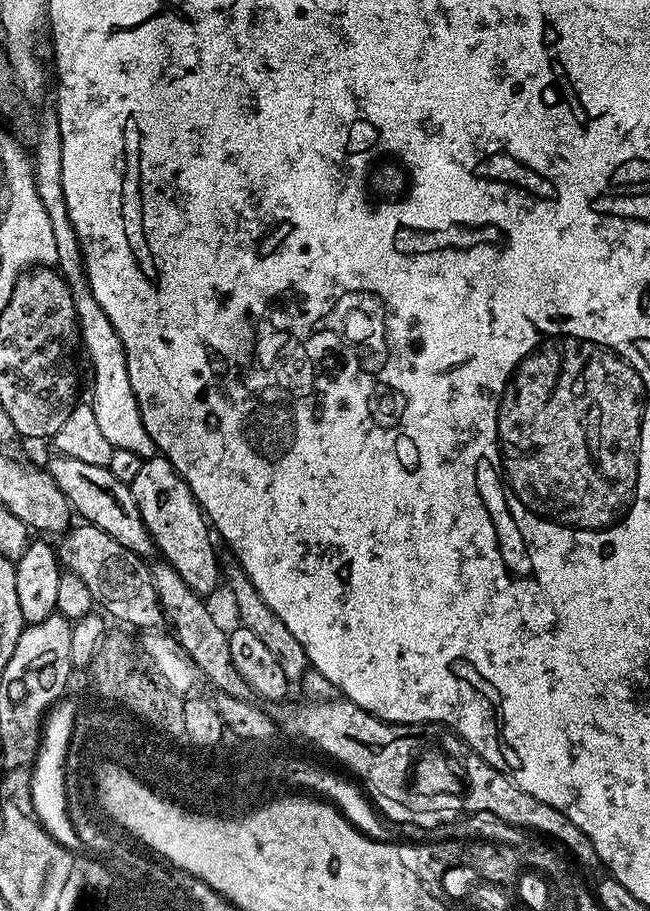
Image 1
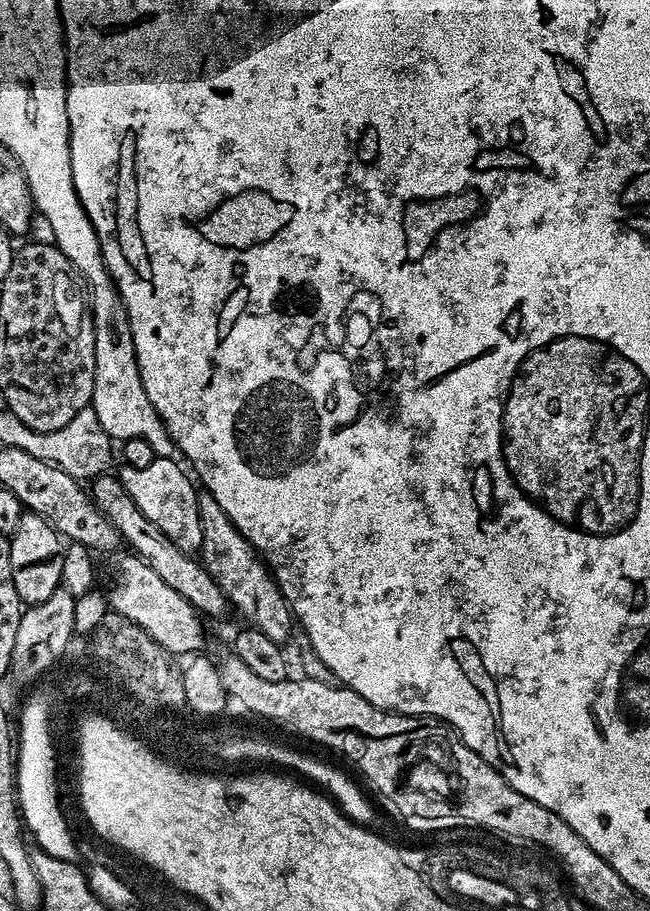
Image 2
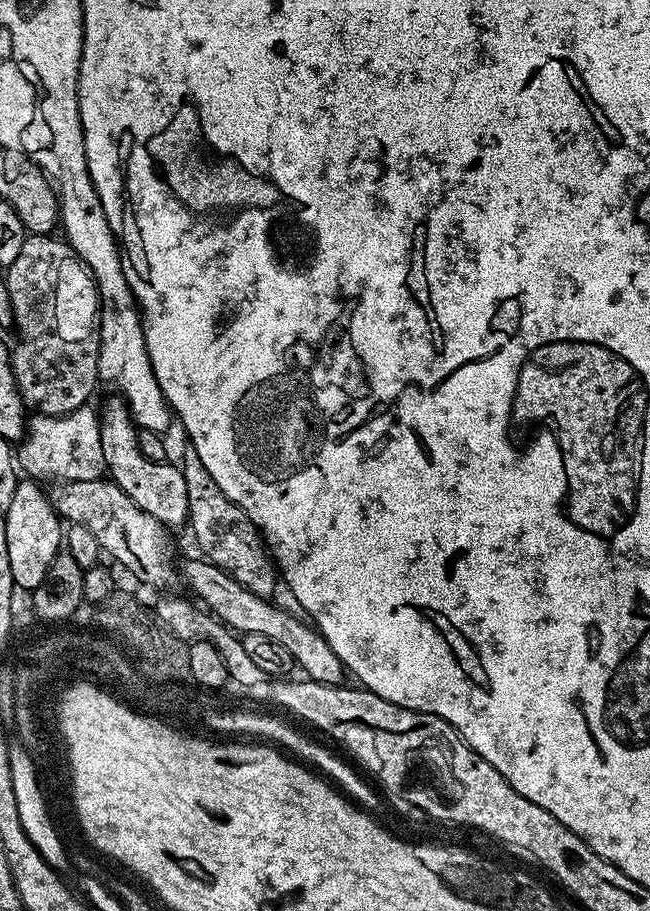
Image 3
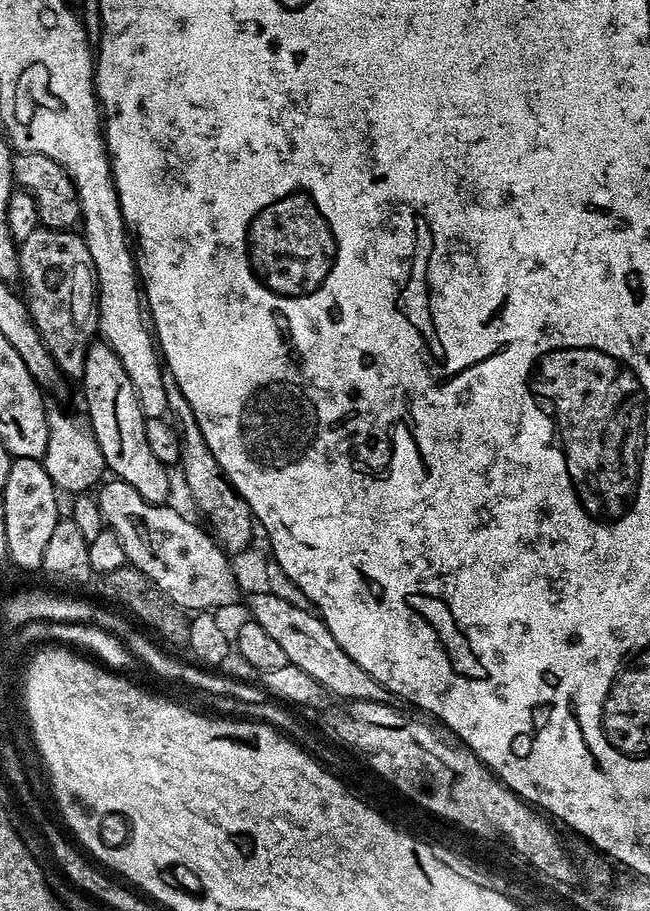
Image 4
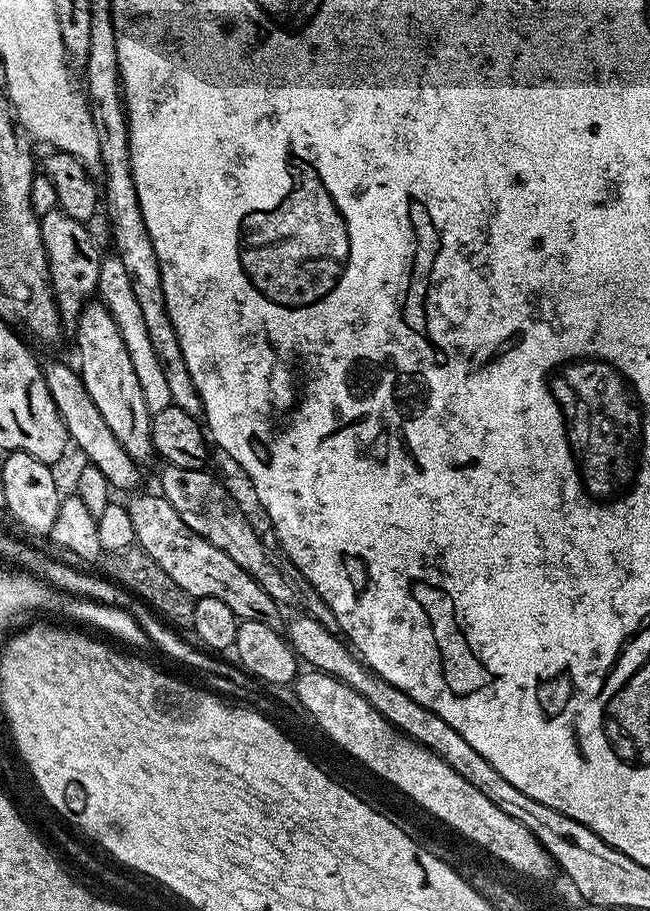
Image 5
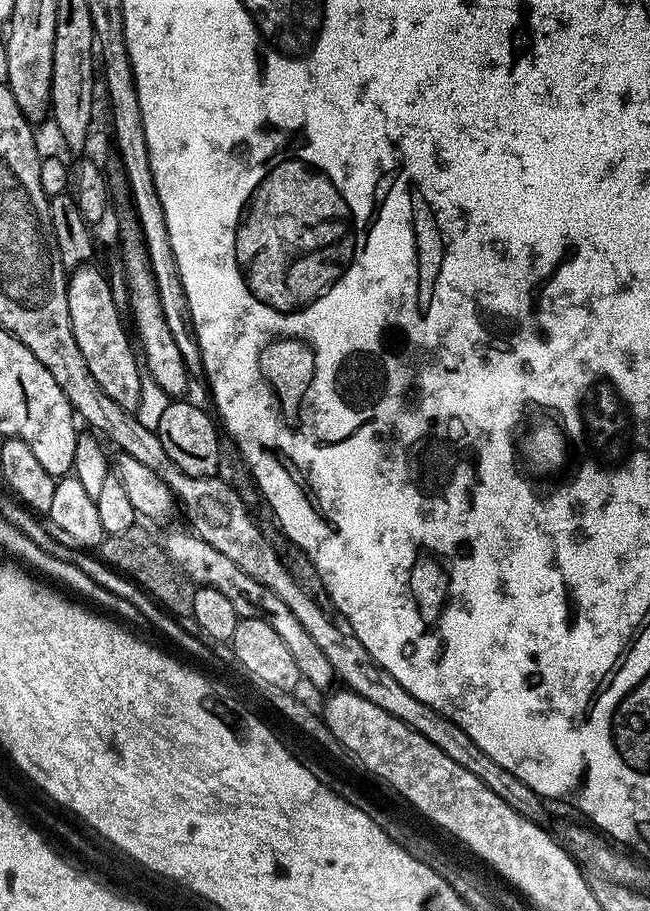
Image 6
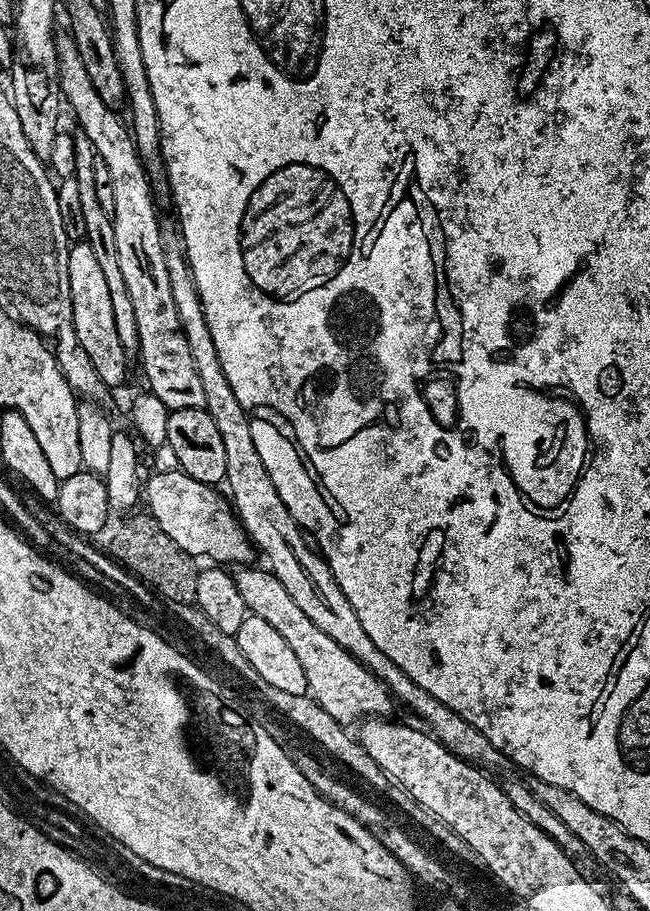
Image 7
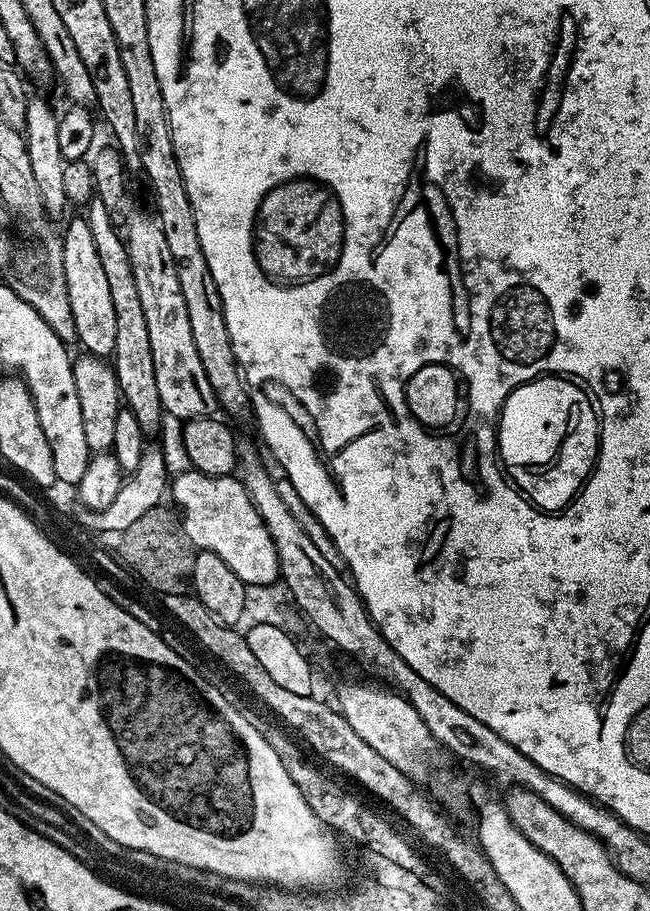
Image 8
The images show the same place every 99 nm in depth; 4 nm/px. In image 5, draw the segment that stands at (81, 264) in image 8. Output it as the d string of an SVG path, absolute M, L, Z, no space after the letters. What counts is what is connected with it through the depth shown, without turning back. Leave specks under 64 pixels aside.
M89 302L80 311L80 319L75 321L76 352L80 355L78 371L86 386L90 398L94 398L94 406L98 406L98 414L110 426L114 438L137 462L153 459L152 417L146 406L146 398L142 398L142 386L138 386L138 374L134 374L134 365L130 362L130 350L126 350L126 342L122 342L122 334L103 302Z

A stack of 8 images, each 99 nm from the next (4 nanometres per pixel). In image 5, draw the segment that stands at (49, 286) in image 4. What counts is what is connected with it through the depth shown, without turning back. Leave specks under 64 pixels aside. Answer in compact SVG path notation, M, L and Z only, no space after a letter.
M59 207L50 210L50 214L40 217L40 233L48 255L52 292L56 295L56 305L60 311L61 321L64 322L79 320L80 311L97 295L100 286L102 252L96 249L88 230L85 225L70 218L70 214L61 212Z

